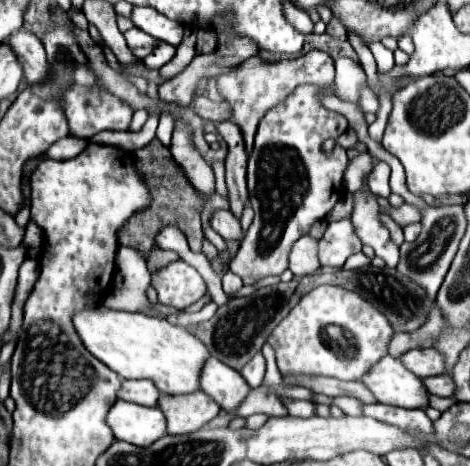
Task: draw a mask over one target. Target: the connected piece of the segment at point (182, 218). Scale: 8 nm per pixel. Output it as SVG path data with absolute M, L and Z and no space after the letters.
M152 140L148 146L140 148L134 152L136 156L136 170L140 172L140 176L146 180L146 186L150 188L150 208L144 208L142 212L136 212L126 224L124 228L118 232L118 242L120 246L132 246L142 250L144 256L148 256L150 248L154 248L154 236L168 224L178 226L186 238L192 250L202 250L202 242L204 242L204 234L202 234L202 226L200 226L200 208L202 208L202 200L198 198L196 190L188 184L188 180L184 178L182 170L178 168L178 164L174 162L174 158L170 156L170 150L164 148L160 144L160 140Z

